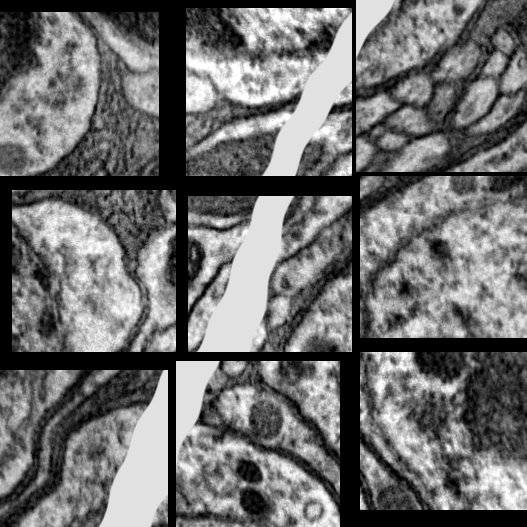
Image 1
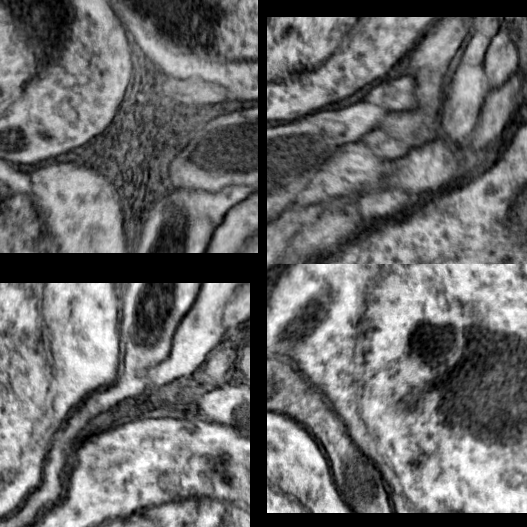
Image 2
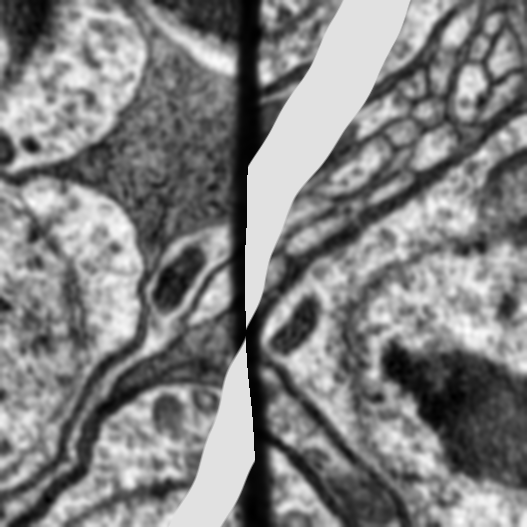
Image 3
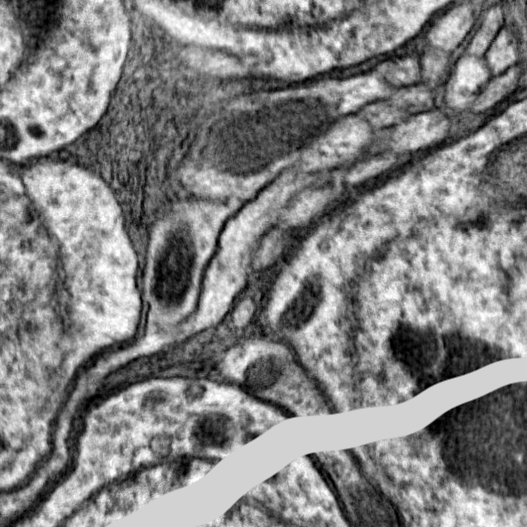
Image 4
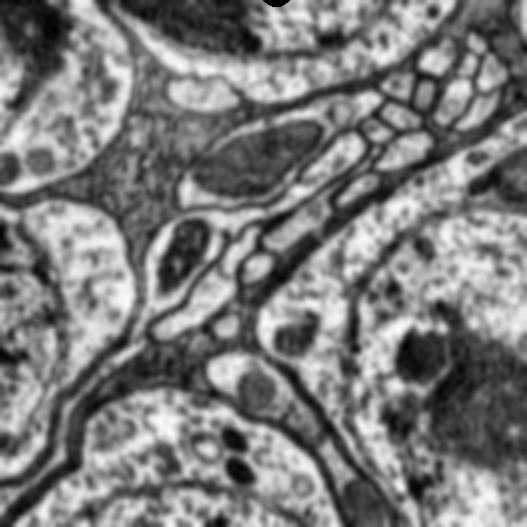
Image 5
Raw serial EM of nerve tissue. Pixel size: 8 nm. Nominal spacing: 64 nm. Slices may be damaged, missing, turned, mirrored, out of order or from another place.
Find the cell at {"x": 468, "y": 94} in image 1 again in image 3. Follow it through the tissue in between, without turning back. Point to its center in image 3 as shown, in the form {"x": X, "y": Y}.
{"x": 475, "y": 83}

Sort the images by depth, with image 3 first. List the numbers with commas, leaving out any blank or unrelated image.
3, 4, 2, 5, 1

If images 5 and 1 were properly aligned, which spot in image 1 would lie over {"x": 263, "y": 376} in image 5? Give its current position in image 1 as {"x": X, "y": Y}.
{"x": 271, "y": 404}

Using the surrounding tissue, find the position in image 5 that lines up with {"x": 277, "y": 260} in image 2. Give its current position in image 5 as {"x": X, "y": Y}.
{"x": 274, "y": 243}

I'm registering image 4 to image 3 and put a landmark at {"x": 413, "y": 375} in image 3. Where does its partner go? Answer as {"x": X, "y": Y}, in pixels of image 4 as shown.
{"x": 413, "y": 355}

